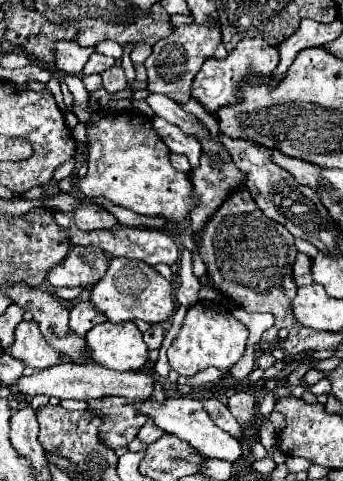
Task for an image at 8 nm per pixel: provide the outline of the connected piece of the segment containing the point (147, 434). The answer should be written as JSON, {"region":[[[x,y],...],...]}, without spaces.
{"region":[[[148,419],[138,433],[138,439],[142,439],[146,445],[150,445],[150,443],[158,441],[162,435],[164,435],[164,431],[160,427],[156,427],[156,423],[152,419]]]}

